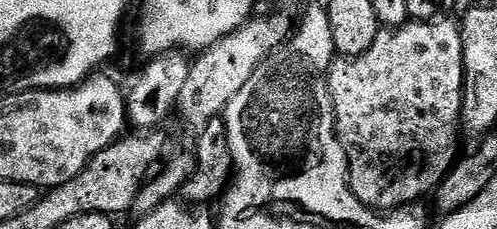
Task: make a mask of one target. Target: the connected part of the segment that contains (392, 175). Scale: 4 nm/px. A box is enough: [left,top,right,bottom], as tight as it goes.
[327,16,465,211]

